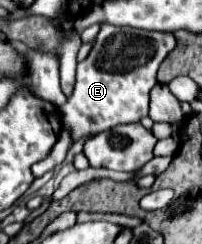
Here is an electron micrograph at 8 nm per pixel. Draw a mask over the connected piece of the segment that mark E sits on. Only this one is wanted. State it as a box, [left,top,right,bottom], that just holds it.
[59,23,177,143]

